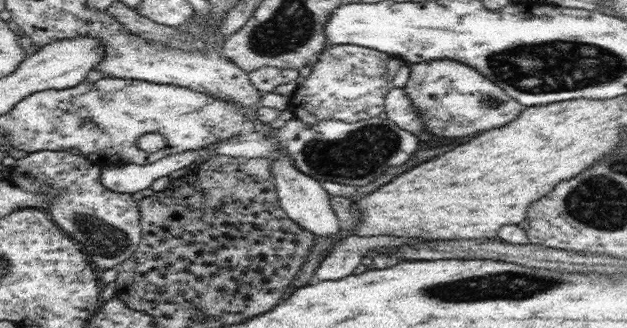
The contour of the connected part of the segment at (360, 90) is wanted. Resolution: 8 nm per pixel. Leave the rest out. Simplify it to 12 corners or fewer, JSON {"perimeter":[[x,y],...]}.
{"perimeter":[[332,44],[292,94],[310,126],[385,111],[387,53]]}

